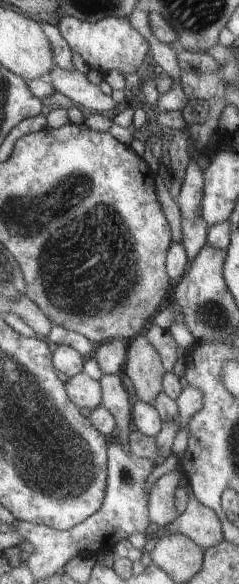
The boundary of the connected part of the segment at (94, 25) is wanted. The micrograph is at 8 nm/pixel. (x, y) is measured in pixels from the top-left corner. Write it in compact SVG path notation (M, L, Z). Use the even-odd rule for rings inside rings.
M58 16L57 21L63 40L69 44L73 53L79 54L85 60L90 70L97 70L104 76L113 70L117 70L123 75L141 75L139 70L149 69L149 66L145 64L149 44L131 26L129 19L111 16L98 22L86 22L73 17Z

